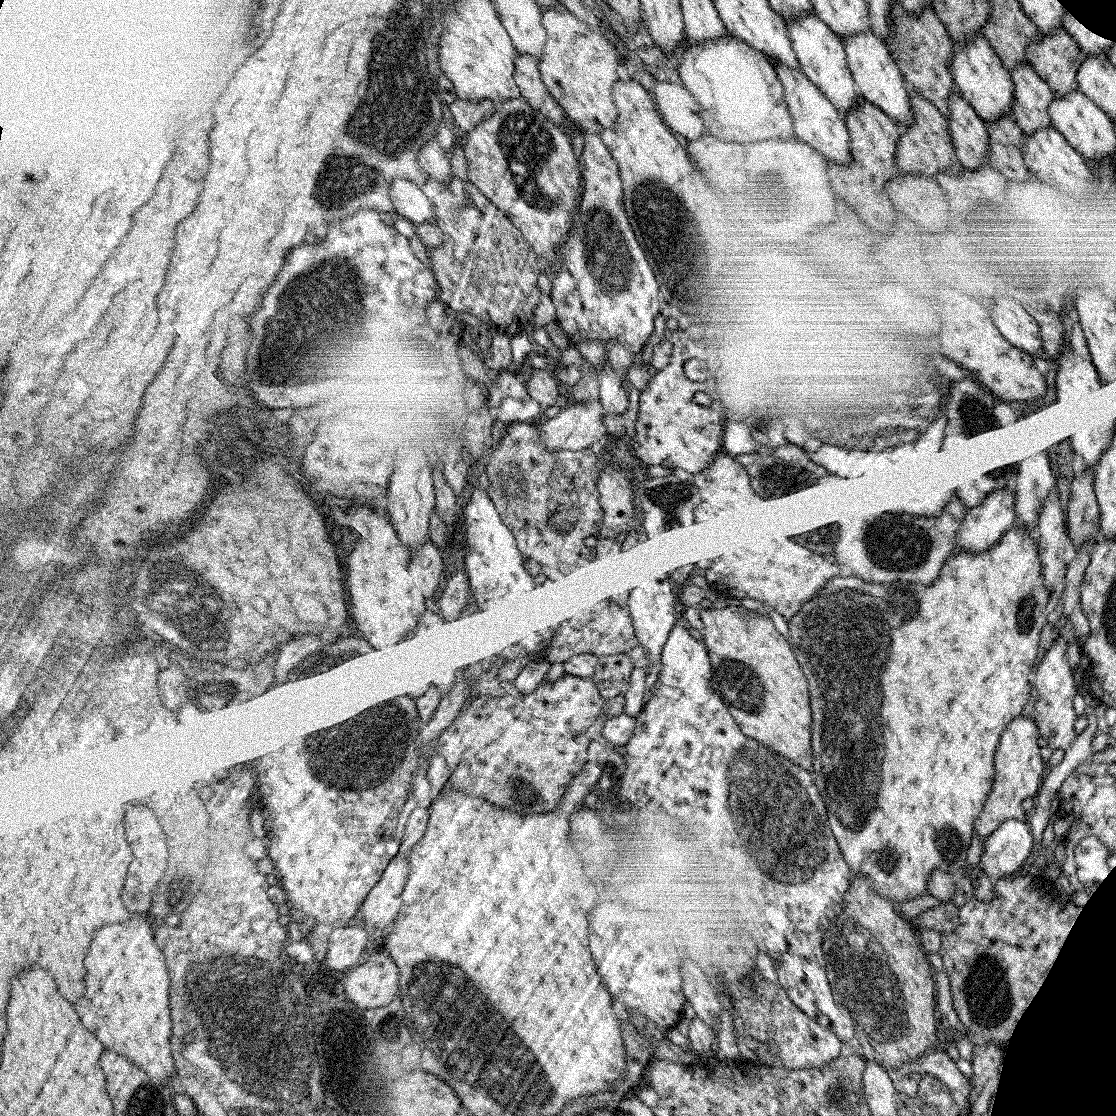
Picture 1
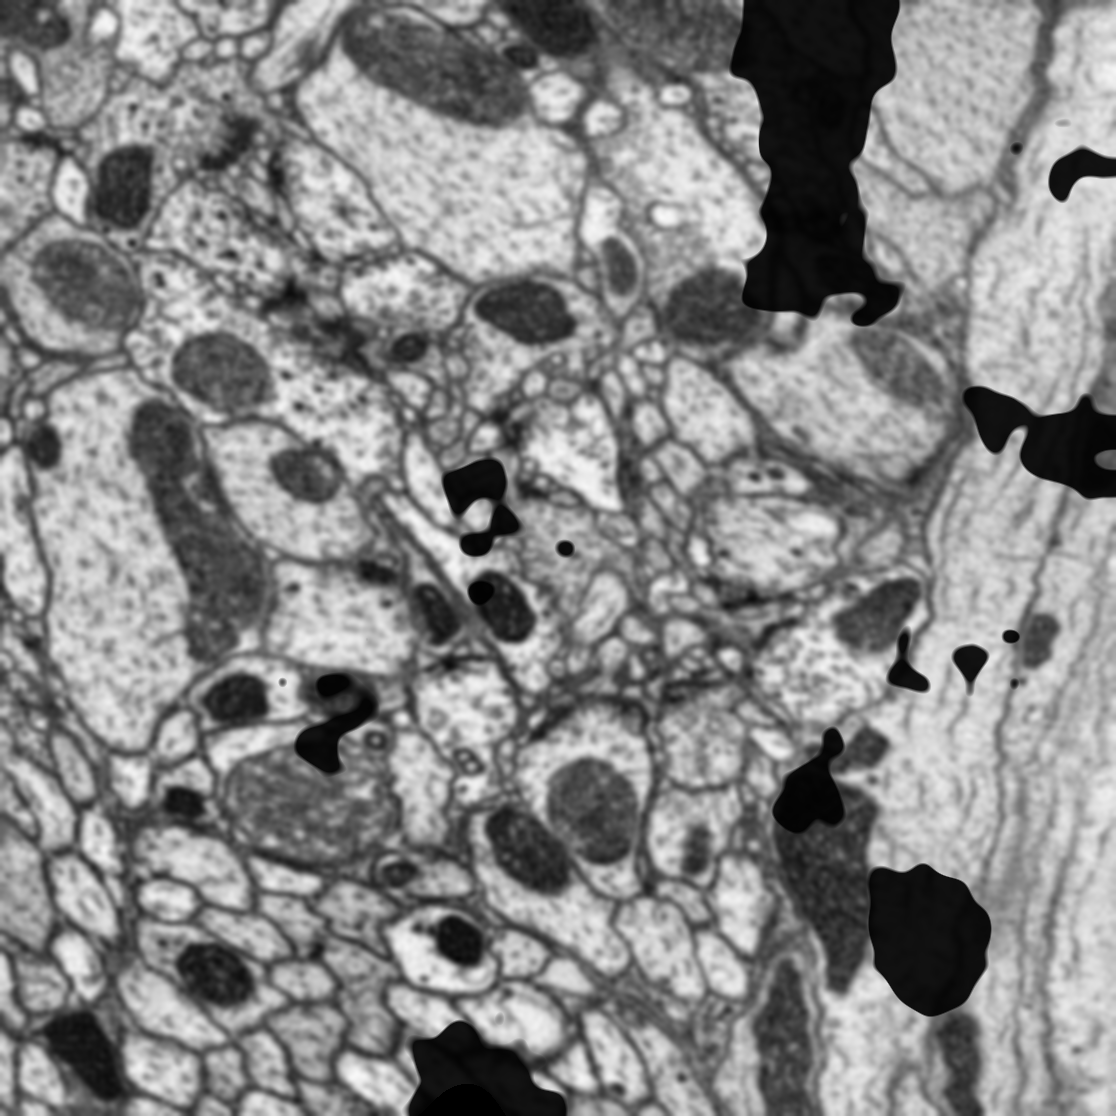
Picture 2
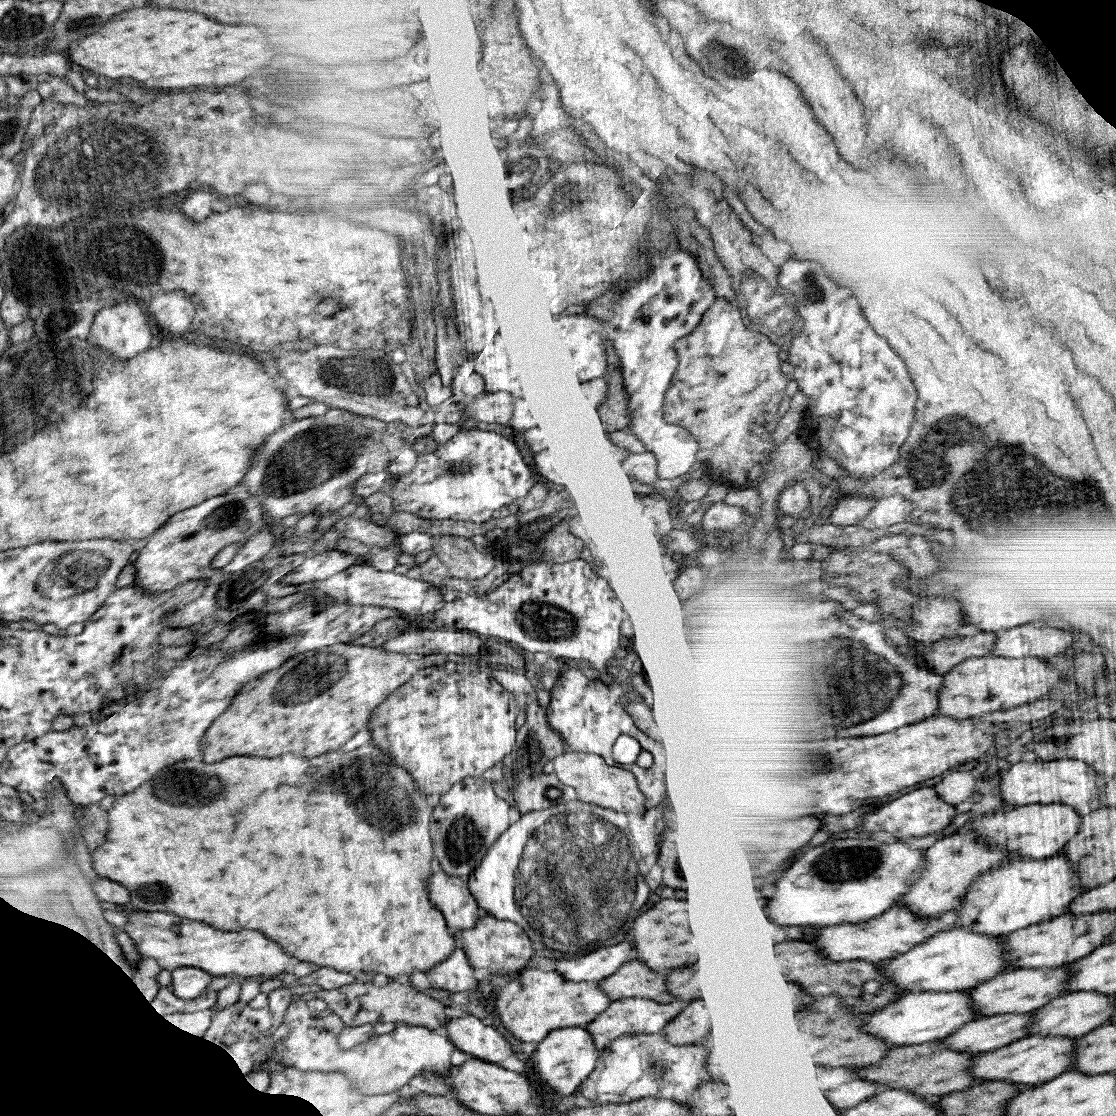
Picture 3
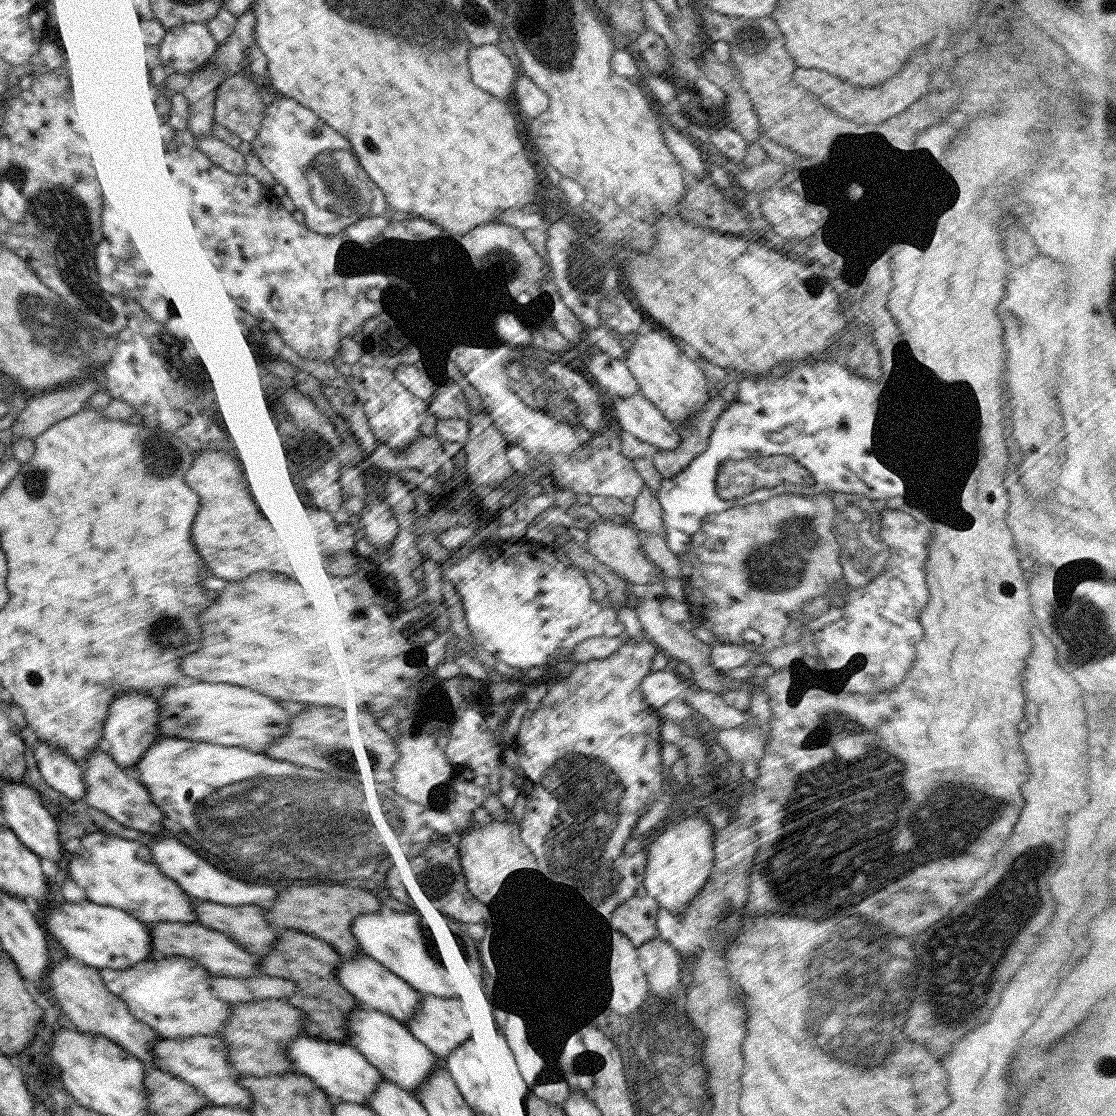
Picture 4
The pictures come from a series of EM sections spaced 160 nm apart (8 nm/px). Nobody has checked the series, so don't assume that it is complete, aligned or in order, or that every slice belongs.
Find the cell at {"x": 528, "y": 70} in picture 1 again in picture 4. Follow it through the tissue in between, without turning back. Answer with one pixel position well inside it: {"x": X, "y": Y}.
{"x": 640, "y": 919}

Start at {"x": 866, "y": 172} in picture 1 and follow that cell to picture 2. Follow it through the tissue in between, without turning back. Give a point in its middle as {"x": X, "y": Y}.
{"x": 364, "y": 976}

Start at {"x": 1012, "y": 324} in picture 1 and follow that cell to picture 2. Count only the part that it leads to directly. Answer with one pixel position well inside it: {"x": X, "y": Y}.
{"x": 172, "y": 902}

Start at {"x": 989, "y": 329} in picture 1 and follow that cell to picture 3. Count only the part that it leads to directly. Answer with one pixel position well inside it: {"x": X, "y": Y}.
{"x": 531, "y": 1007}

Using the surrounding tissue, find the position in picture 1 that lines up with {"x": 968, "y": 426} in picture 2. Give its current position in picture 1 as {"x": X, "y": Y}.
{"x": 163, "y": 571}

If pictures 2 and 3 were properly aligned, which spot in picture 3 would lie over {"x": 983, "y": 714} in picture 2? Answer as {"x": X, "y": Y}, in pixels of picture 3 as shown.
{"x": 975, "y": 294}

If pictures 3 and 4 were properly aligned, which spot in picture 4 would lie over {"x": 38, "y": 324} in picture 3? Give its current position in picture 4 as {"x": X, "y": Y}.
{"x": 469, "y": 5}

